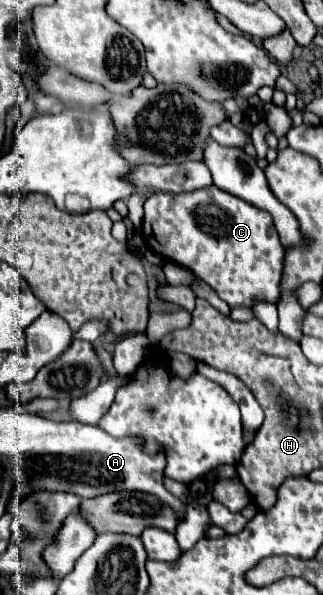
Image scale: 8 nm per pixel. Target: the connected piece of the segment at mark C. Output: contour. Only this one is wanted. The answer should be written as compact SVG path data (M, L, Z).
M211 185L199 191L189 193L157 193L145 201L145 217L143 217L143 239L147 249L169 259L175 265L183 265L191 269L197 277L201 277L207 285L215 289L215 293L231 307L247 307L251 309L255 301L279 303L281 299L281 277L283 277L283 259L285 249L277 241L277 231L273 229L273 221L269 213L253 207L251 203L221 191Z

